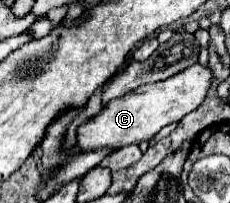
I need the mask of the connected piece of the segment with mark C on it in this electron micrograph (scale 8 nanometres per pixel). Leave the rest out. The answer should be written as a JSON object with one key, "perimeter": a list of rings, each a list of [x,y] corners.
{"perimeter":[[[194,64],[184,72],[170,76],[168,80],[140,86],[124,98],[114,98],[112,102],[108,102],[108,106],[100,110],[100,114],[88,118],[88,122],[78,126],[76,138],[80,150],[88,152],[88,150],[102,150],[102,148],[122,148],[128,144],[140,144],[144,140],[150,140],[166,124],[182,120],[182,116],[198,108],[210,88],[210,82],[212,82],[210,68]]]}

